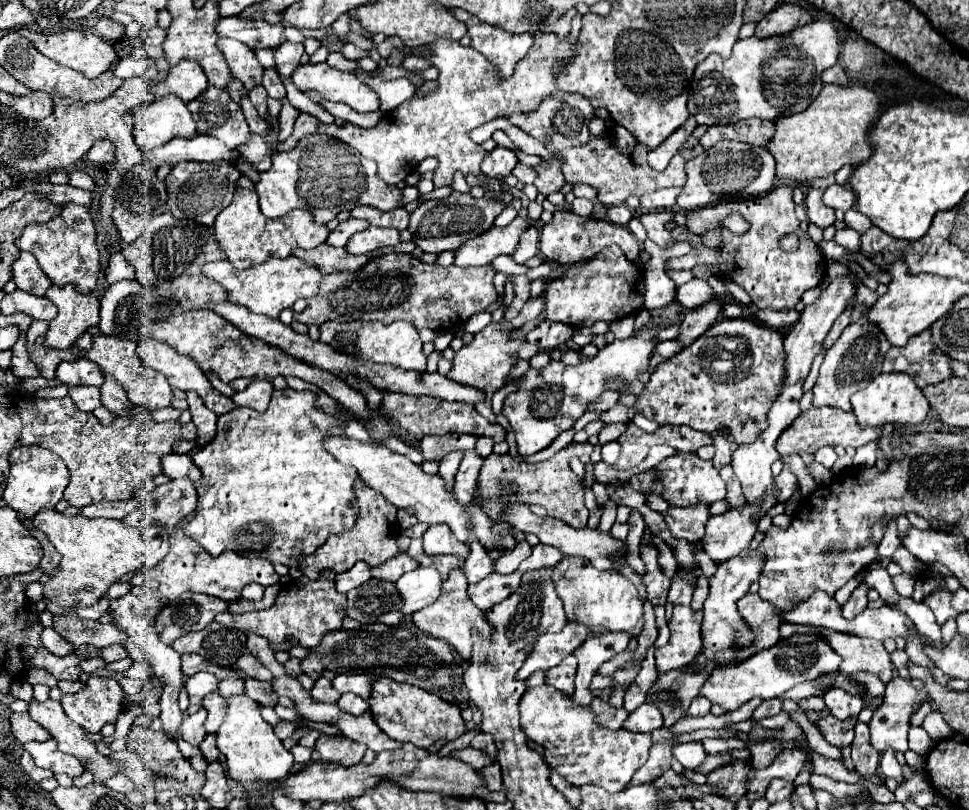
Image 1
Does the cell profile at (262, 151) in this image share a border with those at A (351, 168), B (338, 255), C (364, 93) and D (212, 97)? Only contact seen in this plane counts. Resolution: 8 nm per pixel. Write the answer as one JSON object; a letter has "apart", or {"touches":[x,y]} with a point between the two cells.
{"A":{"touches":[271,163]},"B":"apart","C":"apart","D":{"touches":[244,143]}}

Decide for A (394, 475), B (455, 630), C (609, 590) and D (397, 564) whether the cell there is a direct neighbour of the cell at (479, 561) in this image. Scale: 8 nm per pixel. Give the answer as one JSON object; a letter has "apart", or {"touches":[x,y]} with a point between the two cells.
{"A":{"touches":[477,539]},"B":{"touches":[465,576]},"C":"apart","D":"apart"}

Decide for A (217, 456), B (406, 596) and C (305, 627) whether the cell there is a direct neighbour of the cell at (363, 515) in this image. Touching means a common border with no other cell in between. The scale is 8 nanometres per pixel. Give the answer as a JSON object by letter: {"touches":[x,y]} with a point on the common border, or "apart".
{"A":{"touches":[340,531]},"B":"apart","C":{"touches":[318,573]}}

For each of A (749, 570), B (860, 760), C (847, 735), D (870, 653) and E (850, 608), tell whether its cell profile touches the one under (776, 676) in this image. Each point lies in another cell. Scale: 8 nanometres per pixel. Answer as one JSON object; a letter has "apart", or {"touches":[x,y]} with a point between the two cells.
{"A":{"touches":[724,665]},"B":"apart","C":"apart","D":{"touches":[823,639]},"E":"apart"}

